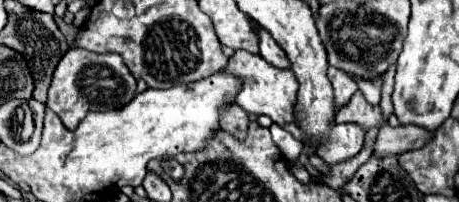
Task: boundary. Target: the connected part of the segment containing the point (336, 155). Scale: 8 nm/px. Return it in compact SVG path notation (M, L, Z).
M341 123L341 125L333 127L329 143L323 145L317 151L317 155L325 163L335 165L335 163L341 163L341 161L347 161L347 159L355 157L361 151L363 141L365 141L365 129L361 125Z

